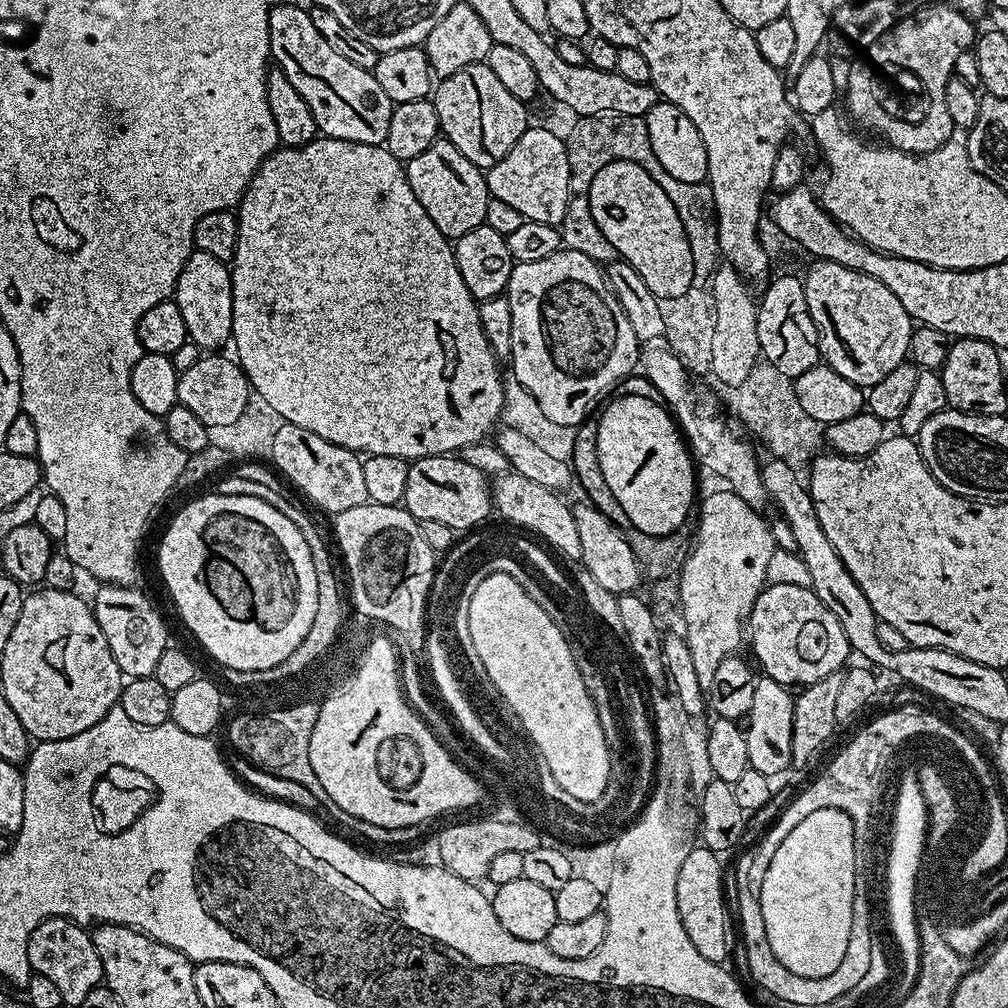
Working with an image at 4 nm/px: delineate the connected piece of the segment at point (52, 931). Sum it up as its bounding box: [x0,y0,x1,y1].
[27,914,105,1002]

